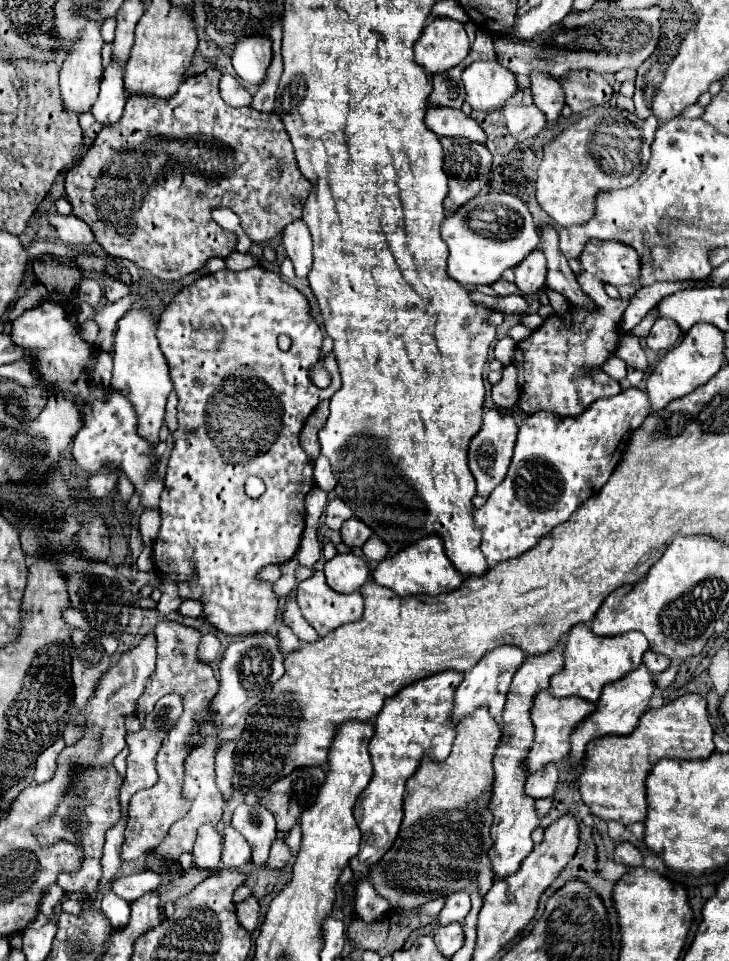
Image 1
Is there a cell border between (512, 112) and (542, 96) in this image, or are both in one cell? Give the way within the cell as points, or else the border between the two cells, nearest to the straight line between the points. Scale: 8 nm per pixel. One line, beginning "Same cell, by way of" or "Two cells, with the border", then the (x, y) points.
Two cells, with the border (533, 104), (537, 106), (537, 108), (539, 108), (539, 110), (543, 114), (545, 114), (548, 123)

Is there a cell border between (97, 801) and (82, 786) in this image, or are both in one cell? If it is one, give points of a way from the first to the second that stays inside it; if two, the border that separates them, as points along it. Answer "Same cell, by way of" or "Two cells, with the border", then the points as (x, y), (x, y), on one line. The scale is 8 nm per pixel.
Same cell, by way of (94, 787)

